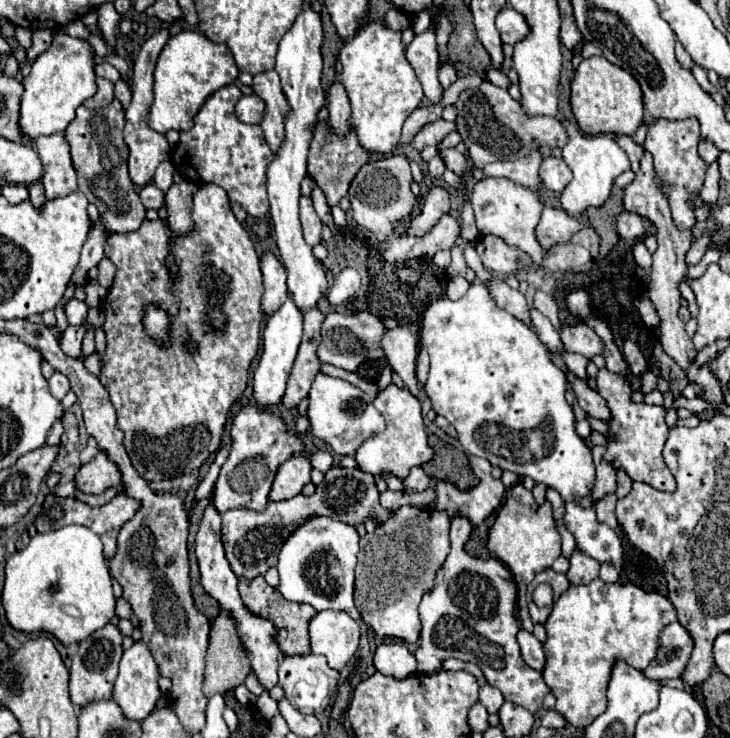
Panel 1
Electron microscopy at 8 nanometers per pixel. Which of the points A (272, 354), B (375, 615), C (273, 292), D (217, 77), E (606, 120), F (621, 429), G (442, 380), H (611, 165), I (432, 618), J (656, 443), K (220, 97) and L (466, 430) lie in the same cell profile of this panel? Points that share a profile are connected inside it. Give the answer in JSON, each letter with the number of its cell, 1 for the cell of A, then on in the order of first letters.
{"A":1,"B":2,"C":3,"D":4,"E":5,"F":6,"G":7,"H":8,"I":9,"J":6,"K":10,"L":7}

